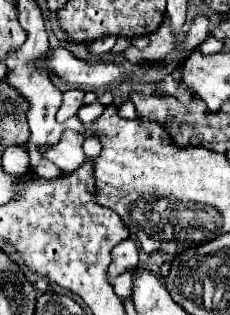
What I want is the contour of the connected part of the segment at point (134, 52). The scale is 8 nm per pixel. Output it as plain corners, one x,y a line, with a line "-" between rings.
166,16
164,22
158,26
158,30
152,32
148,38
150,38
150,44
148,44
144,50
138,50
138,48
134,48
134,46
128,46
126,52
124,52
126,60
130,60
132,64
138,64
138,62
142,62
142,60
164,62
170,52
176,52
176,50
178,50
176,34
172,34
172,26
170,26
170,18
168,18
168,16

